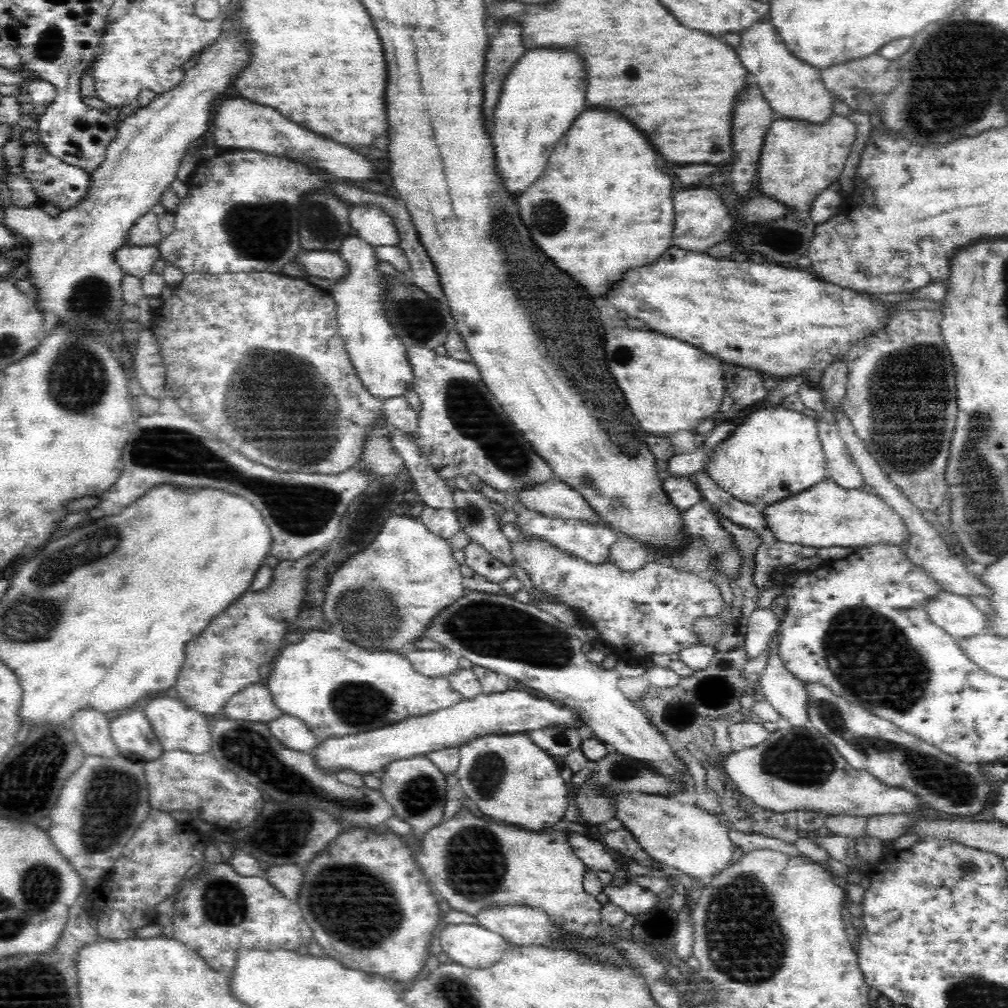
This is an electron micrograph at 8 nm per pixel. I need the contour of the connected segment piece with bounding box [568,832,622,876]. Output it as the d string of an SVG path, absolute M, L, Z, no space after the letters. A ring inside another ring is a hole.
M568 833L570 833L571 845L576 856L582 860L589 871L602 870L602 872L608 872L612 876L620 872L622 862L618 860L616 855L610 854L604 844L602 845L602 843L585 835Z

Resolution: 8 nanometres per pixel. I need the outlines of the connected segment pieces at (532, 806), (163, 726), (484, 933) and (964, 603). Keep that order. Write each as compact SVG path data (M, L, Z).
M525 733L513 734L513 735L488 735L487 737L477 738L475 741L469 742L467 745L462 745L458 747L460 753L459 767L455 772L458 777L458 785L462 787L462 792L467 796L467 803L469 806L474 806L474 808L480 808L478 812L486 812L490 818L494 820L500 820L500 822L506 822L506 824L514 824L514 826L520 826L526 831L533 833L539 833L546 830L551 830L552 826L556 822L560 822L564 818L564 811L569 806L568 791L566 790L566 783L564 779L560 776L560 770L556 763L553 761L553 757L549 754L544 753L542 749L539 749L528 739L528 735Z
M171 697L154 698L147 704L144 713L152 723L154 734L159 738L165 751L179 750L196 755L211 752L210 724L203 714L190 710L186 705Z
M443 924L438 936L444 954L466 968L494 966L510 945L501 934L480 924Z
M940 590L925 603L924 609L930 622L953 638L987 634L984 615L964 596Z

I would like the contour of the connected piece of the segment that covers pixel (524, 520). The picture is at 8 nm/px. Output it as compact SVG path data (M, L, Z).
M512 504L514 511L517 512L517 523L522 530L526 533L534 534L542 539L554 543L556 547L570 553L574 556L578 556L582 559L586 559L588 562L600 563L609 559L610 548L619 540L620 536L614 533L610 528L600 525L598 523L592 523L588 521L582 521L576 518L554 518L546 517L542 514L532 512L520 505Z

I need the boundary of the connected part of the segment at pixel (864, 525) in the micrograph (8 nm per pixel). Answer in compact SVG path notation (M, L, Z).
M830 478L824 479L811 489L790 497L786 501L765 507L765 515L770 523L770 531L777 540L789 544L812 546L816 549L829 546L865 547L870 545L894 545L902 548L910 540L906 521L878 493L865 492L861 488L846 489Z

